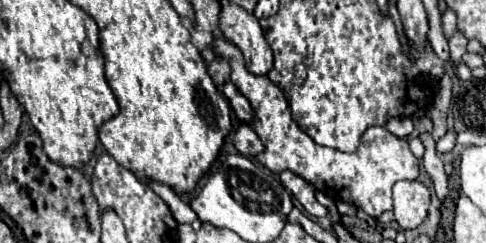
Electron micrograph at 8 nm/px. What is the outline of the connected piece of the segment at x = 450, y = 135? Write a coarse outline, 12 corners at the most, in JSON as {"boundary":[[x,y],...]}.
{"boundary":[[449,130],[438,142],[436,150],[450,152],[456,144],[456,132]]}

